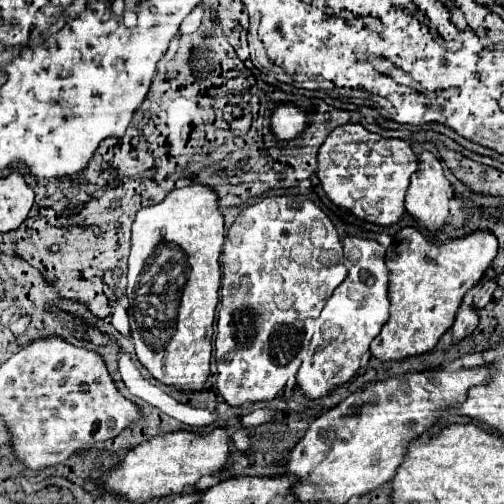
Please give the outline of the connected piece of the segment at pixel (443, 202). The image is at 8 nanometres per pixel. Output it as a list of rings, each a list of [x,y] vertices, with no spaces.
[[[423,151],[417,161],[417,173],[411,175],[411,185],[405,195],[405,209],[429,231],[437,231],[449,217],[449,197],[453,189],[445,179],[441,161]]]

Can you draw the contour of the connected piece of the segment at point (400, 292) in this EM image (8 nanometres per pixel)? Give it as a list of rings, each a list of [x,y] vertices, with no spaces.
[[[407,225],[399,229],[385,255],[385,265],[391,271],[391,313],[371,343],[371,355],[389,361],[431,351],[439,337],[453,325],[467,289],[483,279],[485,269],[497,255],[497,247],[497,237],[487,229],[477,229],[463,237],[451,237],[441,245],[415,227]]]

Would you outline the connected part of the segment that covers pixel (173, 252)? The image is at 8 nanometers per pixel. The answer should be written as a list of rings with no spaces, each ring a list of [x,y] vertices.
[[[199,183],[183,189],[173,189],[161,203],[143,207],[133,221],[127,297],[135,353],[155,379],[167,385],[175,385],[183,391],[203,389],[203,383],[209,375],[213,321],[221,285],[219,255],[223,241],[225,217],[219,207],[219,193]]]

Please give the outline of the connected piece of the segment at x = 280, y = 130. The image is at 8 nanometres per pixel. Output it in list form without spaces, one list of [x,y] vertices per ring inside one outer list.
[[[293,103],[277,105],[271,113],[271,133],[275,135],[275,139],[279,143],[293,141],[307,129],[309,117],[311,117],[311,113],[303,111],[301,107],[297,107]]]

